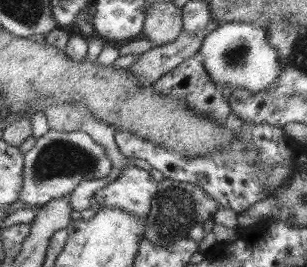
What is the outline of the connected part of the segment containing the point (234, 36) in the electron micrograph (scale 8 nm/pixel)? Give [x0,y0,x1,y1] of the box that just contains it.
[197,21,280,93]

